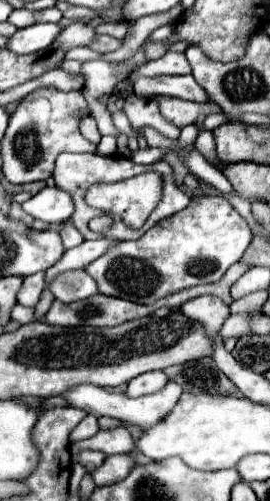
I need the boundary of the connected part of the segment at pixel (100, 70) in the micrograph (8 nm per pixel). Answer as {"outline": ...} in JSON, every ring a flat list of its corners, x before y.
{"outline":[[103,59,83,63,83,75,87,77,83,97,103,135,119,135,119,131,113,127,109,111,105,109,107,99,109,99,113,87,117,85,117,79,113,79,113,67,115,67,115,63,109,63]]}

